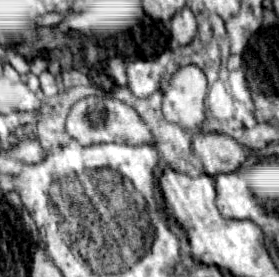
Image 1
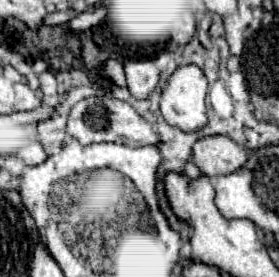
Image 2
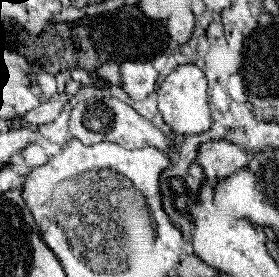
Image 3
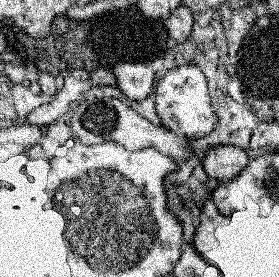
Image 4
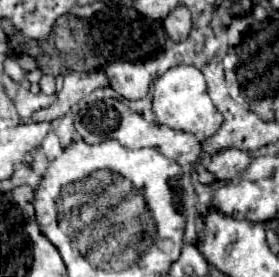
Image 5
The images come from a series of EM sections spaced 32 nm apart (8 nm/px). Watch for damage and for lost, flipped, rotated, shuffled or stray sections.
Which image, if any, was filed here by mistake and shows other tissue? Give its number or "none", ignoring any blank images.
none

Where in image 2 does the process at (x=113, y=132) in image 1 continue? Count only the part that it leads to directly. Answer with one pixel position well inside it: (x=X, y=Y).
(x=98, y=120)

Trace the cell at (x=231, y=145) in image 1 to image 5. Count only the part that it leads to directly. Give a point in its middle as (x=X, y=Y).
(x=227, y=165)

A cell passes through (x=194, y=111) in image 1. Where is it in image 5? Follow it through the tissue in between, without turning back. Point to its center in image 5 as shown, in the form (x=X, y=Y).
(x=182, y=101)

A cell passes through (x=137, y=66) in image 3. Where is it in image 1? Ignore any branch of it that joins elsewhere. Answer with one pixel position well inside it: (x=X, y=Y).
(x=146, y=77)

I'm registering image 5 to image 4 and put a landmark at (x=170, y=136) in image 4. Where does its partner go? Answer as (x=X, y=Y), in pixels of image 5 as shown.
(x=170, y=136)

